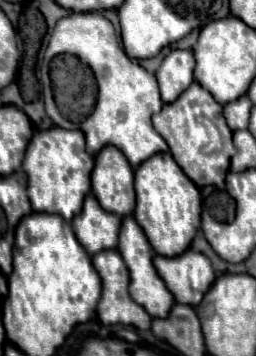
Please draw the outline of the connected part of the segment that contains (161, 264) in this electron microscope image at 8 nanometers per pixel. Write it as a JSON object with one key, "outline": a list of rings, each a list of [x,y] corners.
{"outline":[[[192,248],[174,258],[154,254],[152,262],[176,304],[198,306],[214,282],[210,260]]]}

